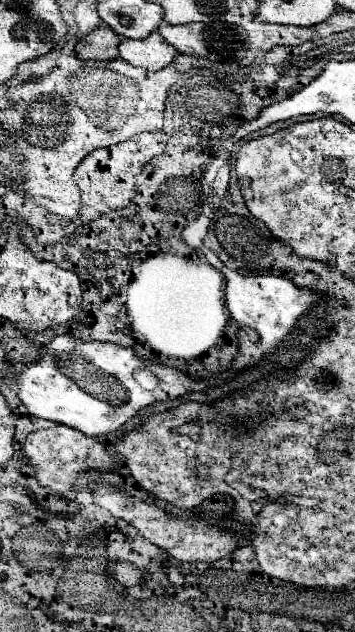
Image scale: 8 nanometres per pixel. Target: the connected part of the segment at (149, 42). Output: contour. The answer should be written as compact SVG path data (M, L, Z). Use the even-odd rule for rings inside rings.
M152 32L144 40L122 40L118 54L124 62L132 66L142 66L150 72L156 72L172 62L176 48L168 44L158 32Z

